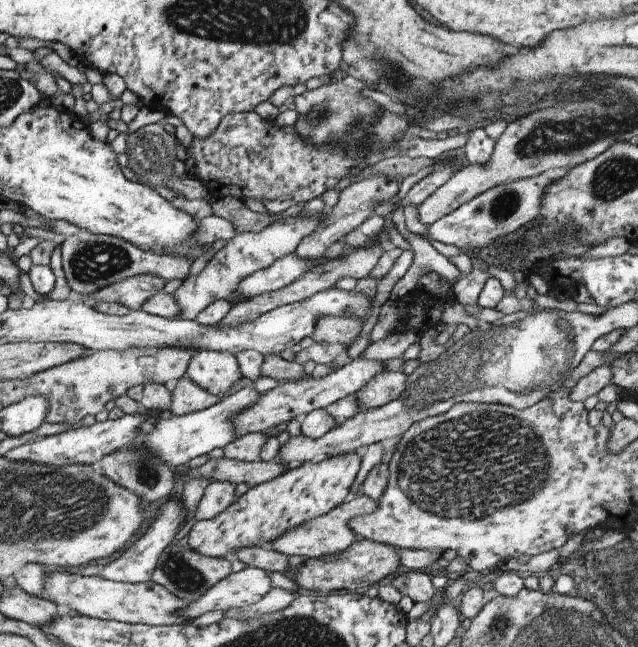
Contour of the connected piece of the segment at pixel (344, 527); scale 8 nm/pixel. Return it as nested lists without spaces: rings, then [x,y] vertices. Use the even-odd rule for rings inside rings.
[[[360,493],[356,495],[356,498],[350,500],[350,502],[340,503],[337,508],[333,508],[330,512],[318,518],[313,518],[300,526],[291,528],[289,531],[283,532],[276,540],[273,540],[269,546],[276,552],[282,553],[287,557],[296,554],[302,556],[304,560],[315,559],[343,551],[345,548],[348,548],[354,540],[358,539],[353,534],[353,530],[350,530],[349,520],[358,515],[371,513],[377,507],[377,504],[377,501]]]

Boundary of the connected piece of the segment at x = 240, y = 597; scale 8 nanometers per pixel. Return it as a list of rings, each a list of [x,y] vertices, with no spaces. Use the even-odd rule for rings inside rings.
[[[246,567],[232,572],[225,579],[213,584],[198,600],[186,603],[175,614],[188,622],[210,612],[227,611],[232,607],[245,607],[258,602],[272,587],[268,571]]]

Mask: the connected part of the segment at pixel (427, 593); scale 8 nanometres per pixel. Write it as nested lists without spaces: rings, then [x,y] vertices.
[[[403,570],[397,573],[391,585],[395,586],[402,596],[411,598],[414,603],[430,603],[432,596],[437,594],[437,588],[432,585],[431,577],[432,574],[426,571]]]

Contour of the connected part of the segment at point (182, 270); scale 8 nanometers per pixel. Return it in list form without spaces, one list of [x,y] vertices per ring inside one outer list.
[[[81,230],[74,236],[69,236],[62,244],[62,268],[72,294],[79,297],[90,294],[105,286],[120,282],[136,275],[152,274],[169,280],[184,280],[192,268],[193,260],[186,255],[146,251],[130,241],[112,235],[95,235]]]

